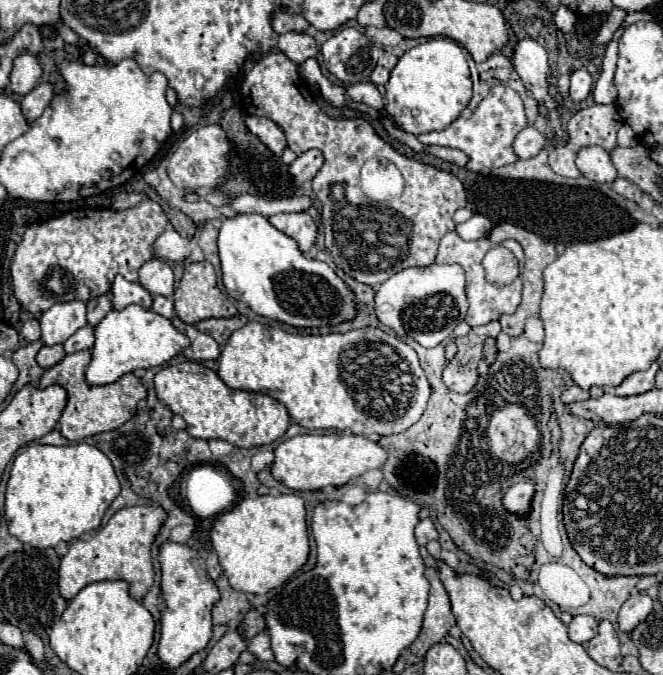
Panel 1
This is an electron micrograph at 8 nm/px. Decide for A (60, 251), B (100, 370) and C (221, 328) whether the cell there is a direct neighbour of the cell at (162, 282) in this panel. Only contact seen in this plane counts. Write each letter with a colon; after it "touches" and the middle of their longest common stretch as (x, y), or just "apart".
A: touches (142, 265)
B: apart
C: apart

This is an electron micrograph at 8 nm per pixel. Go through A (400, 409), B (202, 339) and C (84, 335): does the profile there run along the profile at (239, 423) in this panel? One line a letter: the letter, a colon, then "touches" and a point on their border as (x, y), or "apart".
A: touches (256, 392)
B: touches (196, 361)
C: apart

